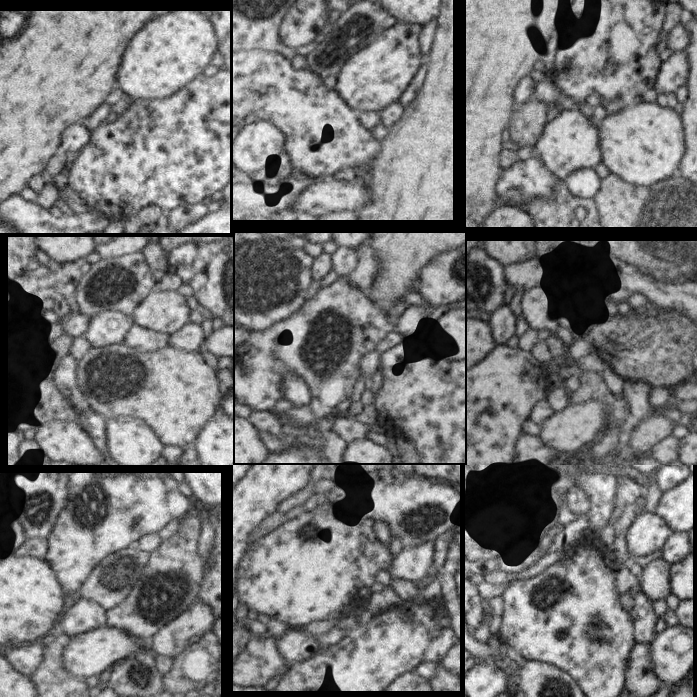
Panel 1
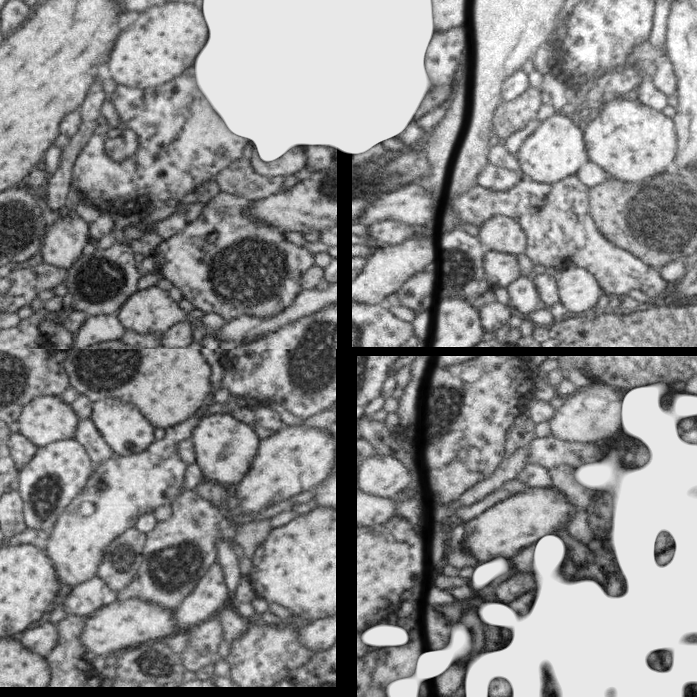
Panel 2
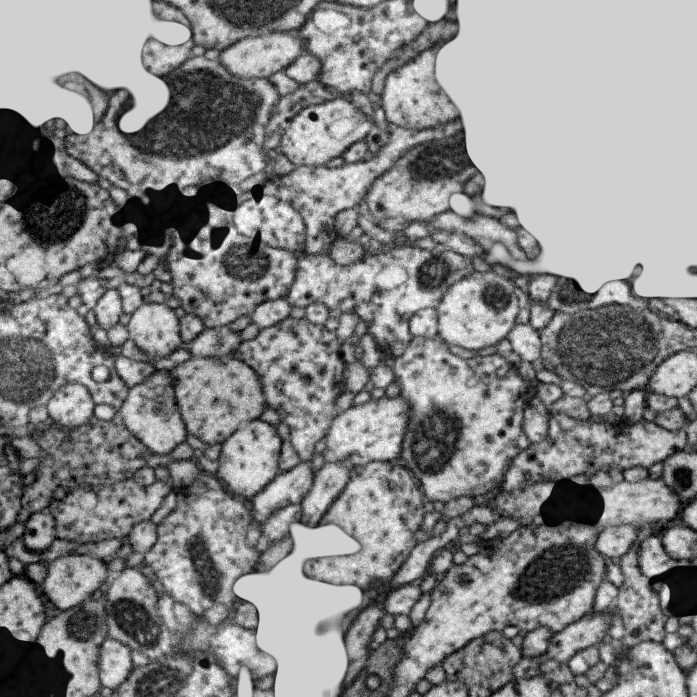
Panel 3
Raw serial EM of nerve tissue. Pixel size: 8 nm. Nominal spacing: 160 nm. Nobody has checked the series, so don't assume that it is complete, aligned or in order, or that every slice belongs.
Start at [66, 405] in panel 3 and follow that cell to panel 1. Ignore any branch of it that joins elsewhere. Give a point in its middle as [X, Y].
[68, 442]

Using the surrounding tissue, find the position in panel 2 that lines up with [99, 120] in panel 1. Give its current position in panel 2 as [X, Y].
[95, 110]

